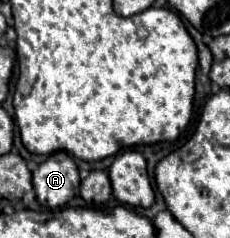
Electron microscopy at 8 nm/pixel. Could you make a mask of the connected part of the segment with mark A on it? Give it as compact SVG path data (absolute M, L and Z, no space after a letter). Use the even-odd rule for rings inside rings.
M57 151L49 155L33 171L33 189L37 201L43 207L63 207L67 205L79 189L79 169L75 161L65 153Z

